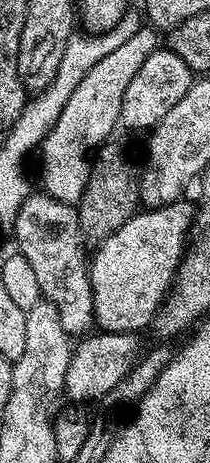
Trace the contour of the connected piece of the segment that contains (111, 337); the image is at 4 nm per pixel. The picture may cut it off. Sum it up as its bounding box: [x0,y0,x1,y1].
[64,332,140,404]

